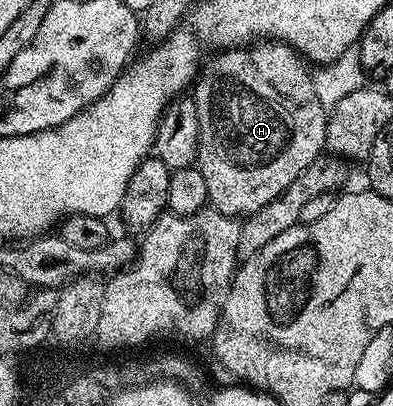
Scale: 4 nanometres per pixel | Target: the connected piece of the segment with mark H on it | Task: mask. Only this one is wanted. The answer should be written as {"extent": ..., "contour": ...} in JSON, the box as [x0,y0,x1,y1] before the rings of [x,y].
{"extent":[194,39,328,218],"contour":[[[265,39],[253,42],[247,46],[225,48],[209,55],[203,61],[194,81],[194,89],[196,88],[194,99],[198,110],[198,167],[202,178],[206,178],[208,204],[215,208],[217,212],[227,216],[243,218],[252,212],[262,210],[262,206],[266,206],[266,202],[274,202],[274,198],[278,198],[278,194],[282,194],[282,190],[286,190],[286,186],[290,186],[290,182],[294,182],[294,178],[298,178],[298,174],[302,174],[302,170],[306,170],[310,166],[310,162],[317,160],[325,151],[324,139],[326,138],[328,117],[326,109],[314,92],[313,73],[307,67],[309,68],[309,65],[301,59],[296,49],[289,44],[278,40]]]}

